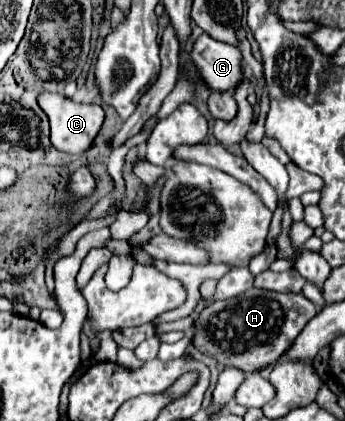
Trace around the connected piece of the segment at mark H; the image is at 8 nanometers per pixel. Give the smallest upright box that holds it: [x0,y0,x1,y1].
[193,288,316,372]

